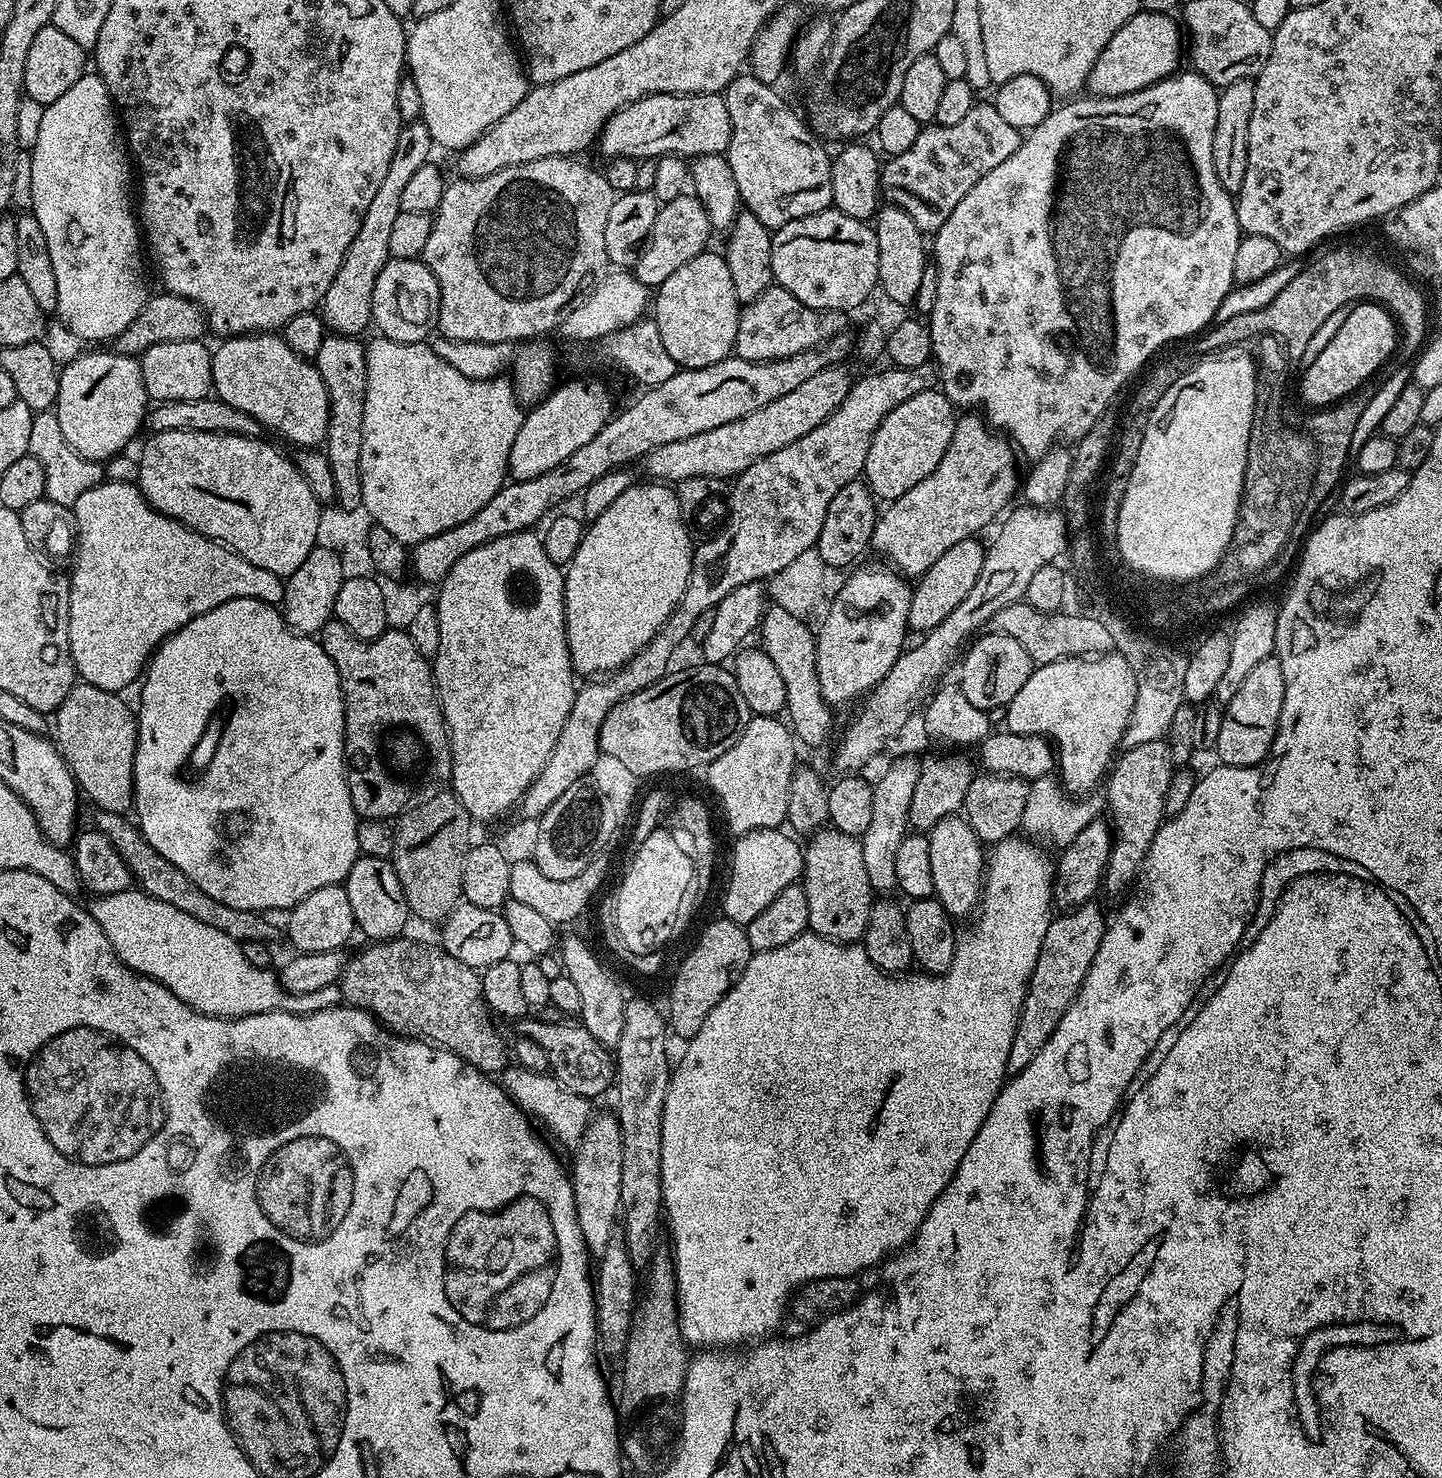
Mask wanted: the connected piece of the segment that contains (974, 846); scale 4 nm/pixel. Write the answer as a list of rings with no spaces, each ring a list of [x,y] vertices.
[[[963,815],[942,818],[927,833],[930,842],[930,874],[934,878],[934,896],[939,900],[949,916],[971,917],[982,900],[986,852],[980,840],[970,830]]]

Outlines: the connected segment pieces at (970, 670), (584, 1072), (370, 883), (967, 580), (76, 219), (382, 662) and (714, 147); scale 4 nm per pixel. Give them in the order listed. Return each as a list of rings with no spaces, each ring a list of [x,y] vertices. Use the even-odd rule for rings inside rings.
[[[1003,634],[981,635],[963,653],[963,660],[964,665],[960,668],[960,678],[958,678],[959,688],[963,690],[971,705],[985,710],[1008,705],[1014,694],[1022,690],[1022,685],[1026,683],[1026,678],[1030,678],[1034,667],[1030,654],[1026,654],[1022,642],[1014,642],[1014,638]]]
[[[525,1018],[519,1021],[518,1028],[519,1035],[538,1042],[538,1046],[546,1050],[551,1075],[556,1077],[563,1088],[579,1096],[595,1098],[613,1087],[616,1078],[613,1053],[598,1042],[598,1038],[594,1038],[594,1034],[590,1034],[590,1030],[586,1030],[583,1024],[544,1024],[535,1018]]]
[[[361,855],[354,862],[354,866],[350,866],[343,886],[346,898],[350,898],[350,910],[354,910],[356,927],[369,936],[369,941],[394,940],[403,933],[400,931],[410,921],[410,913],[406,894],[402,894],[402,882],[398,882],[398,874],[392,869],[391,859]]]
[[[971,536],[950,546],[950,550],[946,550],[946,554],[942,554],[942,558],[938,558],[938,562],[934,562],[934,566],[930,566],[930,570],[926,570],[915,581],[908,615],[908,626],[913,633],[923,634],[938,626],[938,622],[942,622],[942,618],[946,618],[950,610],[954,610],[954,606],[966,598],[966,594],[970,594],[974,582],[978,582],[978,574],[982,574],[986,551],[985,545],[980,545],[978,541],[976,536]]]
[[[86,74],[62,94],[53,104],[45,107],[42,114],[42,126],[38,130],[38,142],[30,149],[32,161],[28,164],[28,188],[32,191],[31,215],[38,218],[38,226],[42,226],[42,234],[46,238],[46,246],[50,246],[50,263],[54,265],[54,278],[58,282],[58,302],[55,315],[80,340],[108,340],[120,336],[134,318],[148,303],[149,289],[144,289],[144,260],[140,257],[142,248],[142,229],[138,223],[138,212],[134,207],[134,168],[130,163],[130,153],[126,137],[118,127],[118,112],[108,93],[106,82],[98,74]]]
[[[333,618],[320,629],[318,639],[334,662],[344,691],[344,762],[356,815],[366,820],[391,821],[409,807],[412,787],[423,776],[447,781],[452,775],[452,743],[436,695],[433,665],[404,630],[383,632],[377,640],[360,640]]]
[[[721,93],[650,94],[608,119],[600,131],[598,148],[605,158],[624,157],[637,162],[662,156],[695,158],[727,153],[731,133],[730,110],[726,110]]]

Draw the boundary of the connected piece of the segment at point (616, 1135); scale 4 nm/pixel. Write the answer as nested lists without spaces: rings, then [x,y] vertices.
[[[597,1111],[589,1119],[586,1130],[575,1145],[576,1157],[570,1163],[570,1179],[574,1190],[574,1210],[578,1214],[578,1226],[584,1235],[593,1257],[600,1257],[618,1226],[620,1191],[622,1190],[622,1130],[619,1115]]]

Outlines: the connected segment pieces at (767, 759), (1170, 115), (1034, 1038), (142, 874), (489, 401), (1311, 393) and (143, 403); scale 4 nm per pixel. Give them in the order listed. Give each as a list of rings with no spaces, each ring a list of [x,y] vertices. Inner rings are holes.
[[[753,715],[746,730],[742,730],[742,738],[738,738],[726,754],[707,765],[708,784],[724,807],[724,816],[732,834],[780,828],[787,821],[790,778],[798,767],[796,748],[798,744],[792,729],[783,719]]]
[[[1195,70],[1184,71],[1177,71],[1164,80],[1154,82],[1134,94],[1122,94],[1121,96],[1093,96],[1088,94],[1085,95],[1085,100],[1072,98],[1061,103],[1064,104],[1061,108],[1053,107],[1048,116],[1042,122],[1038,122],[1038,126],[1031,128],[1027,135],[1021,139],[1018,150],[1014,150],[1014,154],[1010,154],[1010,158],[1006,158],[1006,162],[994,166],[994,170],[990,170],[990,174],[978,178],[978,182],[972,187],[970,194],[966,194],[966,198],[962,198],[962,202],[958,202],[958,206],[954,206],[954,214],[950,214],[950,218],[946,218],[946,222],[942,222],[940,229],[931,237],[930,256],[938,270],[938,298],[934,302],[934,310],[930,313],[927,325],[932,339],[932,360],[938,369],[939,387],[947,394],[948,400],[957,409],[980,410],[976,408],[984,408],[984,412],[982,411],[983,419],[993,429],[1006,434],[1007,439],[1023,455],[1025,452],[1029,456],[1029,461],[1035,462],[1040,457],[1045,456],[1047,452],[1052,451],[1054,445],[1059,441],[1056,440],[1059,436],[1069,436],[1072,442],[1079,441],[1080,437],[1085,436],[1099,416],[1104,415],[1104,403],[1117,399],[1123,393],[1120,391],[1123,390],[1124,383],[1140,367],[1143,369],[1157,355],[1155,352],[1163,344],[1168,344],[1171,340],[1184,342],[1197,334],[1203,333],[1217,319],[1218,313],[1216,311],[1223,306],[1228,291],[1234,288],[1234,258],[1238,255],[1238,242],[1242,233],[1236,217],[1236,201],[1233,193],[1224,189],[1218,178],[1218,170],[1214,170],[1214,126],[1218,126],[1218,98],[1220,93],[1216,85],[1210,83],[1199,72]]]
[[[1096,902],[1061,911],[1050,922],[1046,938],[1042,938],[1042,950],[1038,954],[1034,974],[1028,983],[1020,1021],[1014,1030],[1014,1042],[1010,1042],[1009,1073],[1015,1074],[1030,1066],[1030,1062],[1034,1062],[1034,1054],[1038,1054],[1038,1050],[1046,1046],[1050,1034],[1054,1034],[1062,1014],[1066,1014],[1070,1002],[1074,1002],[1086,978],[1086,970],[1090,970],[1090,962],[1094,962],[1094,954],[1098,954],[1105,927],[1106,916],[1104,920],[1104,912]]]
[[[100,810],[95,814],[97,815],[96,824],[94,824],[95,831],[106,834],[106,838],[110,838],[114,850],[118,850],[122,862],[131,872],[133,881],[143,891],[149,892],[162,902],[170,902],[170,906],[178,906],[178,910],[183,910],[185,914],[198,918],[198,922],[206,922],[206,926],[214,926],[214,930],[222,930],[222,934],[230,934],[230,938],[239,940],[241,944],[251,940],[274,941],[276,928],[268,921],[271,919],[267,915],[257,914],[250,910],[234,910],[234,906],[226,906],[218,902],[218,898],[210,898],[210,894],[198,890],[198,886],[191,884],[186,874],[178,870],[178,866],[166,862],[166,858],[162,858],[162,854],[155,851],[154,846],[146,842],[146,838],[135,823],[127,824],[124,821],[125,817],[118,812]]]
[[[377,335],[376,340],[367,341],[366,347],[366,410],[362,418],[362,505],[368,509],[375,520],[375,527],[390,530],[398,542],[405,546],[415,546],[434,534],[442,534],[462,522],[466,518],[474,518],[494,494],[504,487],[509,479],[508,463],[510,462],[510,446],[514,446],[514,438],[522,426],[526,415],[525,409],[516,399],[511,379],[501,374],[491,380],[471,380],[466,374],[458,374],[450,362],[446,362],[427,343],[403,344],[387,340]]]
[[[1356,302],[1347,309],[1346,322],[1339,327],[1334,338],[1330,339],[1314,362],[1301,371],[1302,384],[1298,387],[1298,394],[1305,400],[1308,406],[1322,404],[1332,406],[1337,402],[1349,397],[1357,390],[1363,389],[1368,379],[1387,362],[1398,348],[1398,325],[1389,309],[1375,302]]]
[[[115,350],[84,352],[60,368],[60,385],[54,413],[59,425],[62,426],[66,442],[86,459],[103,462],[112,456],[121,455],[127,449],[124,447],[139,434],[140,427],[145,427],[149,411],[150,397],[142,382],[139,359],[135,356],[125,356],[124,353]]]

